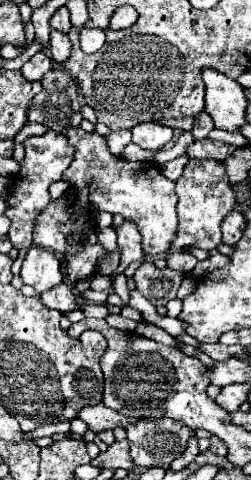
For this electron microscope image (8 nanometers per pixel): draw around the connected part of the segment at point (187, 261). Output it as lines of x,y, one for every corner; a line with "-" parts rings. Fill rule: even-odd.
173,252
173,254
167,254
167,266
177,270
177,272
189,272
195,268
199,260
189,254
189,252

